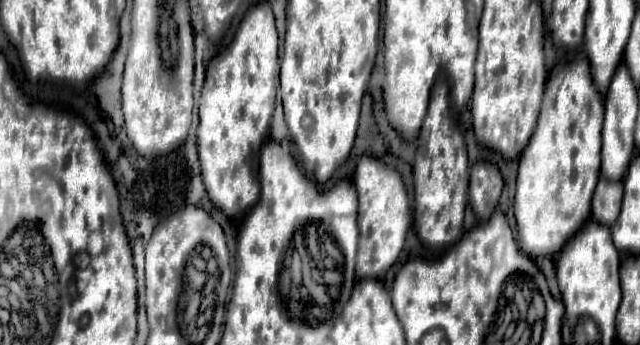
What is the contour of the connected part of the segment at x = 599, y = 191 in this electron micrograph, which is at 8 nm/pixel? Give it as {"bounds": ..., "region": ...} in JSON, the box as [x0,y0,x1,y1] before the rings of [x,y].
{"bounds":[591,175,623,225],"region":[[[601,175],[591,201],[593,207],[591,215],[595,217],[595,221],[603,225],[613,225],[621,209],[621,199],[623,199],[623,181],[621,179],[611,181]]]}

